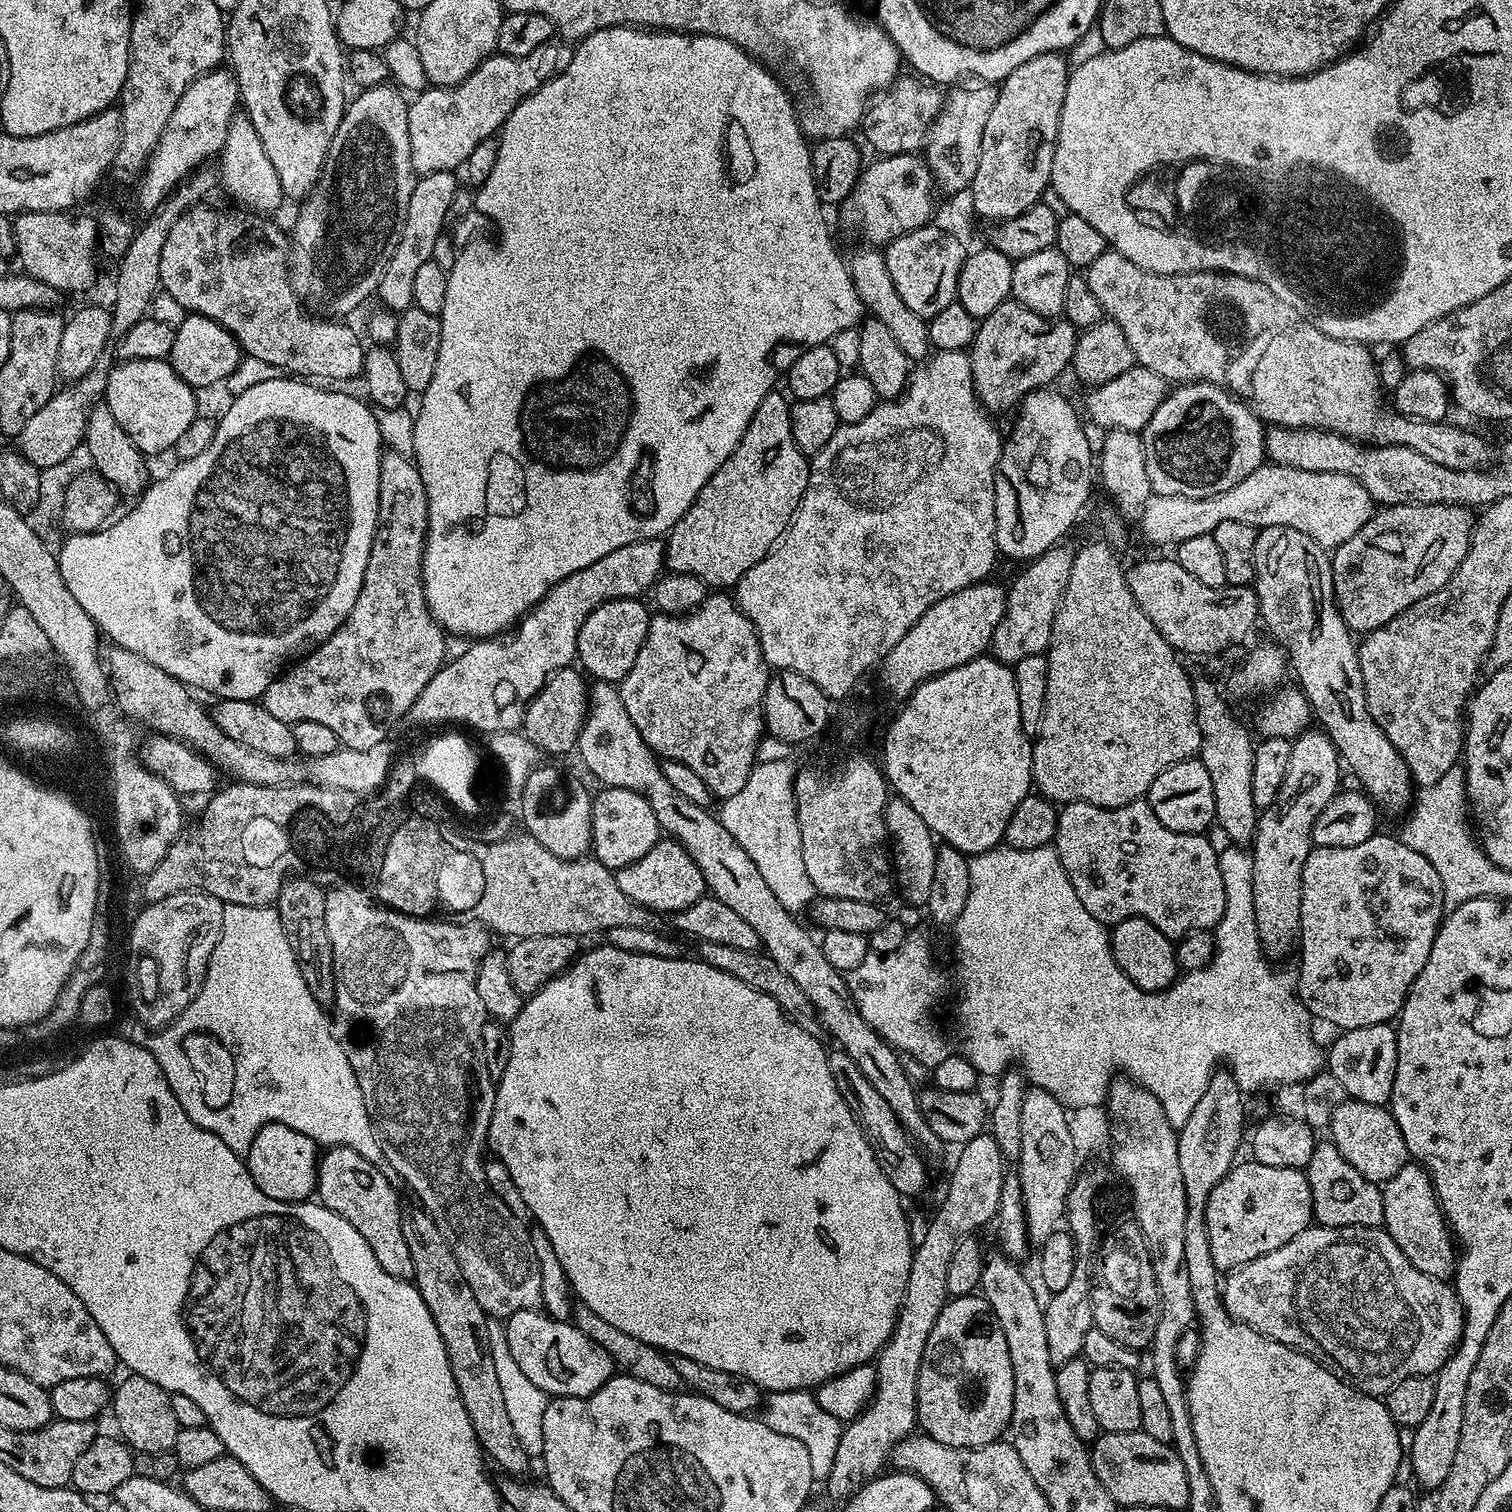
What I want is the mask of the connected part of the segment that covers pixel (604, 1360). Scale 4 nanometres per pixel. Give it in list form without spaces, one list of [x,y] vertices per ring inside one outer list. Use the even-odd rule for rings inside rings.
[[[532,1309],[530,1311],[518,1311],[507,1317],[505,1323],[507,1334],[507,1346],[510,1347],[510,1354],[514,1357],[514,1362],[522,1369],[522,1374],[529,1378],[534,1386],[538,1386],[551,1397],[586,1397],[592,1396],[600,1389],[616,1370],[612,1357],[598,1343],[594,1343],[588,1336],[582,1334],[573,1323],[569,1321],[559,1322],[553,1320],[541,1311]]]

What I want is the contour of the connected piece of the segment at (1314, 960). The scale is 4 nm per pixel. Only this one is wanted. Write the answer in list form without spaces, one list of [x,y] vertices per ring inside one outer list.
[[[1377,834],[1366,838],[1366,842],[1358,842],[1358,846],[1342,846],[1341,848],[1313,847],[1306,858],[1306,866],[1302,866],[1302,890],[1300,891],[1300,934],[1298,937],[1298,952],[1300,948],[1300,972],[1296,981],[1296,991],[1300,1000],[1306,1006],[1308,1015],[1317,1021],[1325,1020],[1333,1024],[1336,1030],[1361,1028],[1395,1021],[1404,1007],[1404,999],[1408,996],[1410,986],[1418,974],[1422,974],[1422,966],[1426,966],[1426,958],[1430,958],[1430,946],[1434,946],[1436,932],[1446,915],[1444,903],[1444,883],[1440,872],[1418,854],[1418,850],[1410,850],[1395,835],[1383,836]]]

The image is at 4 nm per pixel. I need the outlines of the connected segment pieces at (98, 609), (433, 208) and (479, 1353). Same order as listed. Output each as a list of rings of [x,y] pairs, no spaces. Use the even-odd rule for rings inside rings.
[[[300,378],[264,379],[258,382],[257,385],[251,386],[245,393],[231,401],[233,404],[225,410],[224,417],[219,417],[216,433],[210,442],[210,446],[206,446],[206,450],[202,450],[202,454],[198,454],[198,458],[179,461],[175,465],[177,468],[173,472],[166,473],[161,480],[153,479],[144,489],[139,499],[133,503],[137,504],[117,524],[112,522],[95,532],[77,532],[67,537],[69,540],[61,548],[58,548],[58,559],[62,570],[62,578],[66,582],[66,590],[70,590],[70,594],[74,594],[74,598],[78,598],[82,610],[86,610],[86,614],[90,614],[90,618],[95,622],[97,629],[107,639],[109,636],[110,639],[108,640],[113,645],[133,651],[134,654],[144,658],[146,662],[160,667],[166,674],[170,674],[176,680],[181,680],[183,684],[187,684],[194,690],[201,688],[204,692],[213,692],[216,698],[220,700],[259,701],[270,686],[270,682],[275,680],[281,672],[285,671],[286,665],[289,663],[288,656],[296,658],[301,654],[307,653],[315,648],[316,645],[321,644],[323,640],[330,639],[339,630],[342,622],[350,614],[350,610],[354,610],[354,602],[358,598],[358,590],[362,590],[362,578],[366,574],[366,562],[370,558],[370,546],[374,542],[374,530],[378,522],[378,470],[380,469],[382,443],[377,415],[363,399],[360,401],[358,397],[347,396],[344,392],[327,392],[324,388],[327,387],[317,386],[315,383],[305,382]]]
[[[435,172],[417,179],[414,194],[410,194],[410,206],[406,206],[406,222],[402,226],[398,246],[394,246],[394,254],[390,254],[390,262],[386,262],[386,270],[382,270],[382,282],[376,288],[376,296],[384,303],[381,305],[385,309],[399,314],[404,309],[413,307],[414,277],[419,268],[432,259],[434,242],[438,242],[445,231],[444,223],[452,212],[457,187],[456,172]]]
[[[419,1206],[405,1207],[402,1211],[402,1232],[406,1234],[406,1244],[410,1246],[410,1256],[414,1258],[415,1286],[434,1318],[434,1326],[438,1326],[438,1334],[442,1334],[442,1342],[446,1342],[450,1370],[454,1374],[454,1382],[458,1382],[458,1394],[462,1398],[462,1406],[466,1406],[466,1414],[470,1414],[470,1426],[474,1426],[480,1449],[504,1474],[512,1478],[523,1477],[530,1458],[526,1450],[522,1450],[506,1411],[502,1386],[494,1367],[494,1354],[490,1354],[490,1318],[482,1306],[478,1306],[474,1290],[470,1290],[466,1278],[462,1278],[462,1266],[458,1266],[454,1250],[450,1250],[446,1238],[442,1238],[442,1230],[438,1230],[428,1212]]]

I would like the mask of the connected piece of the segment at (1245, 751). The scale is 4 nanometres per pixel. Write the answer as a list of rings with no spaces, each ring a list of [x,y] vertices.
[[[1193,679],[1194,706],[1198,718],[1198,730],[1202,734],[1202,744],[1198,758],[1214,782],[1215,823],[1229,836],[1236,846],[1248,846],[1256,838],[1258,810],[1254,806],[1254,793],[1250,790],[1250,777],[1254,775],[1253,733],[1244,729],[1244,724],[1232,713],[1228,705],[1229,697],[1212,680]]]

